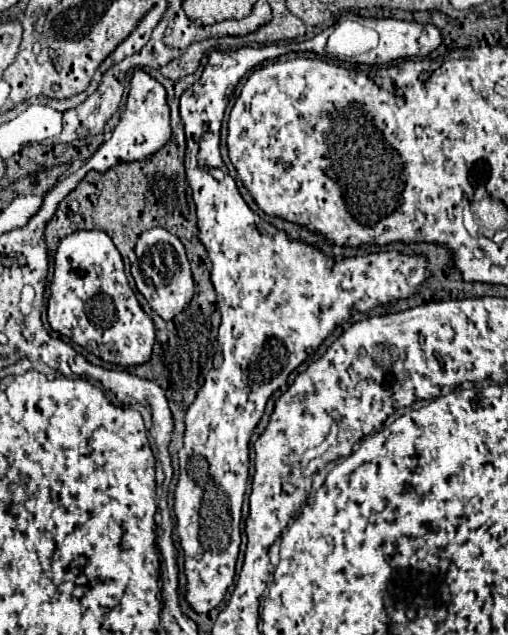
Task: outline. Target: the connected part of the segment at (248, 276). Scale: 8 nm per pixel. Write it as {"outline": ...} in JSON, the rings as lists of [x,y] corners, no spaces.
{"outline":[[[329,27],[311,40],[302,43],[271,44],[259,48],[239,48],[235,52],[213,50],[207,58],[201,78],[183,92],[181,96],[181,120],[187,136],[187,158],[185,170],[189,186],[193,188],[193,200],[197,206],[199,220],[199,238],[207,246],[209,258],[213,262],[211,282],[221,300],[221,326],[219,326],[219,348],[223,362],[215,366],[206,376],[199,388],[193,404],[185,414],[185,444],[179,450],[179,482],[175,490],[175,516],[177,532],[181,538],[181,548],[185,552],[185,576],[187,576],[187,602],[197,614],[207,614],[227,594],[227,588],[233,584],[235,562],[239,556],[239,522],[241,506],[245,498],[247,478],[249,478],[249,438],[265,414],[269,398],[287,382],[287,376],[303,364],[319,344],[335,330],[337,324],[347,320],[355,312],[367,312],[377,304],[389,300],[407,298],[417,292],[417,288],[427,278],[425,260],[415,256],[403,256],[399,252],[377,252],[369,256],[347,258],[333,262],[321,252],[301,244],[289,242],[289,238],[275,230],[269,222],[261,220],[241,198],[235,180],[227,174],[227,168],[219,154],[219,130],[229,102],[229,94],[235,90],[237,82],[257,64],[277,58],[281,54],[295,51],[310,51],[325,54],[327,38],[332,33]]]}

